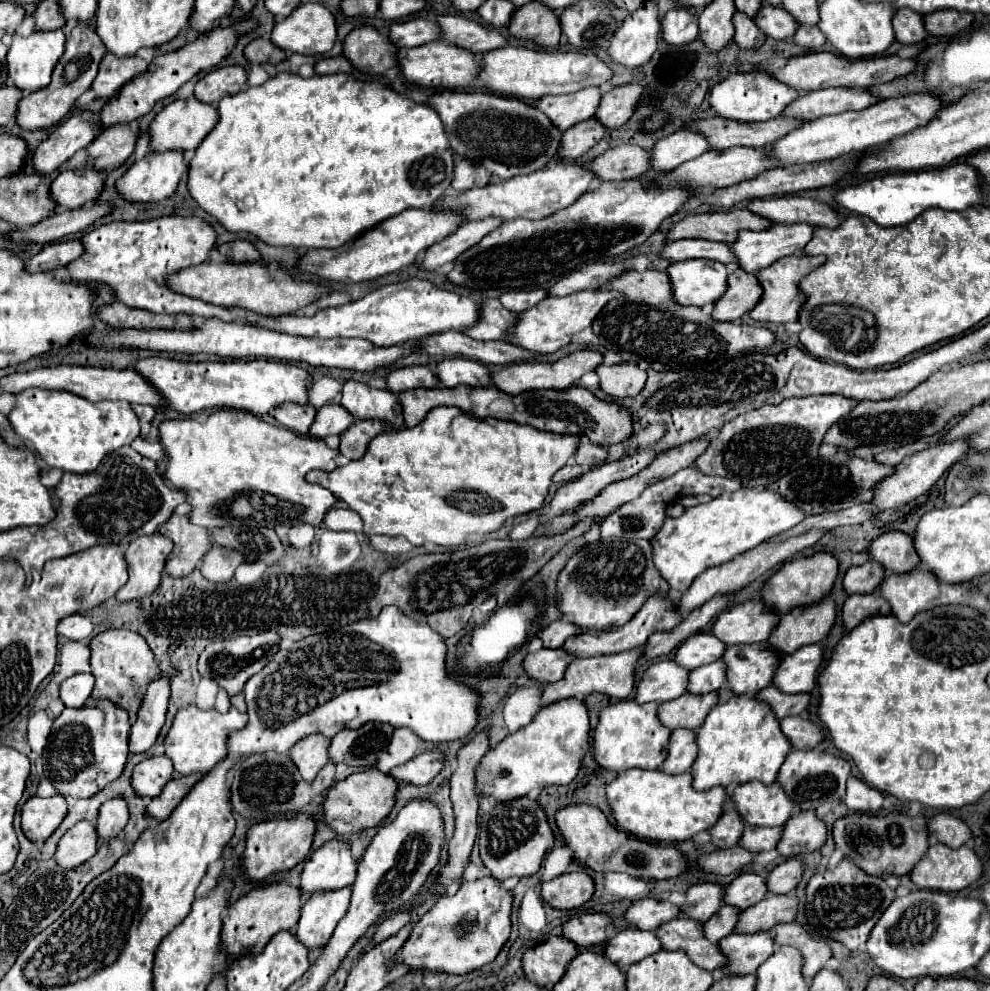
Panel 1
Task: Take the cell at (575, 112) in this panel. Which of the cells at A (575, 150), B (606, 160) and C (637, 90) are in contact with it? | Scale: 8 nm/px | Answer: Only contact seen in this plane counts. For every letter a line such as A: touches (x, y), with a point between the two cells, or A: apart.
A: touches (579, 122)
B: apart
C: touches (600, 103)

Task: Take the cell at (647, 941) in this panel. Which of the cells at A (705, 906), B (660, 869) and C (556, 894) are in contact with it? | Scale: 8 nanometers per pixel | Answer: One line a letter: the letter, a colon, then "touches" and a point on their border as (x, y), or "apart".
A: apart
B: apart
C: apart

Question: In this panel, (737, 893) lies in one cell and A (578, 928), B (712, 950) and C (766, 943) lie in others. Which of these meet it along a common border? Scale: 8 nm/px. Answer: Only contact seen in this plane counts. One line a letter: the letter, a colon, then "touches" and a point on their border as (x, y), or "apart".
A: apart
B: apart
C: apart

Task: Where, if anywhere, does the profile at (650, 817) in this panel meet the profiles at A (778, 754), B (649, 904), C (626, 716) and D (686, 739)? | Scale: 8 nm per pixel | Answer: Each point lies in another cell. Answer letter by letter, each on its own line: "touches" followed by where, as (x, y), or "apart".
A: touches (705, 790)
B: apart
C: touches (640, 768)
D: touches (673, 774)

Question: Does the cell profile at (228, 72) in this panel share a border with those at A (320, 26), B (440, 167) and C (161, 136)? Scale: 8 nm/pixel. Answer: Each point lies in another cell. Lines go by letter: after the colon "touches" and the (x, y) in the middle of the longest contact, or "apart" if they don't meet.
A: apart
B: touches (230, 95)
C: touches (204, 102)

